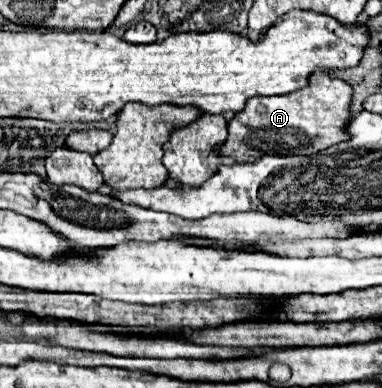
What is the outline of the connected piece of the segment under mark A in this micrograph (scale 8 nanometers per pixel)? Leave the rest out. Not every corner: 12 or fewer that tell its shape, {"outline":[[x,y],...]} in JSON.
{"outline":[[314,72],[250,98],[214,148],[234,162],[316,154],[348,138],[352,88]]}

